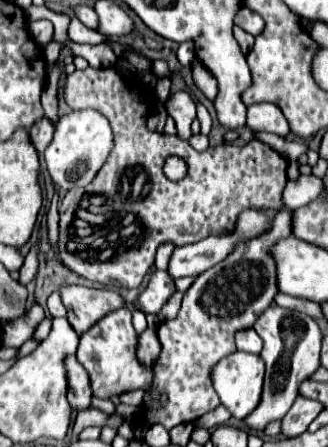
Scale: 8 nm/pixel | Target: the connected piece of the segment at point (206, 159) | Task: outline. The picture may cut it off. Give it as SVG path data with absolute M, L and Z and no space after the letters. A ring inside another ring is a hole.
M88 67L86 71L76 69L72 75L66 77L66 81L64 81L66 105L70 109L90 109L92 107L92 109L100 111L112 125L114 149L112 149L110 157L106 159L104 167L94 177L94 181L86 187L68 191L58 207L58 213L60 213L58 251L60 251L62 263L76 275L82 275L94 283L102 283L106 287L110 287L110 283L112 283L114 287L126 287L126 289L140 287L146 273L152 269L156 249L162 243L174 243L176 247L182 247L182 245L206 239L210 235L228 235L234 231L238 215L246 209L256 209L256 211L284 209L282 191L288 181L288 175L286 175L288 161L280 153L276 153L270 145L266 145L258 139L252 139L244 147L218 145L218 147L208 147L206 151L196 151L190 147L188 141L150 131L146 127L146 121L152 111L152 101L144 93L140 93L140 85L134 85L134 83L136 81L126 81L118 73L116 67L102 67L102 69ZM168 155L184 155L184 159L188 163L186 179L174 183L164 177L162 165ZM82 193L106 195L106 199L108 199L106 209L114 211L114 215L106 217L102 225L88 223L88 251L76 251L70 247L70 227L72 227L78 203L82 199Z

